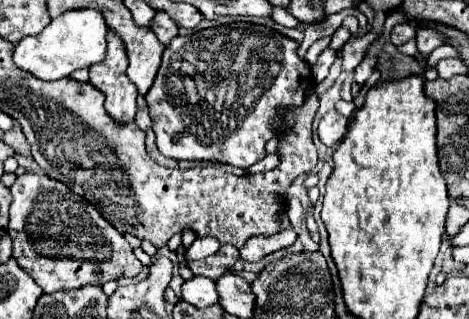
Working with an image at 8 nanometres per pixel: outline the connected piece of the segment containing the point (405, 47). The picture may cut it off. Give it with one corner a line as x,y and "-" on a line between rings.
411,39
405,44
402,44
401,46
396,47
399,52
401,52
404,55
415,57
420,63
420,65
425,68
427,59
423,58
421,54
418,52
416,48
416,40

